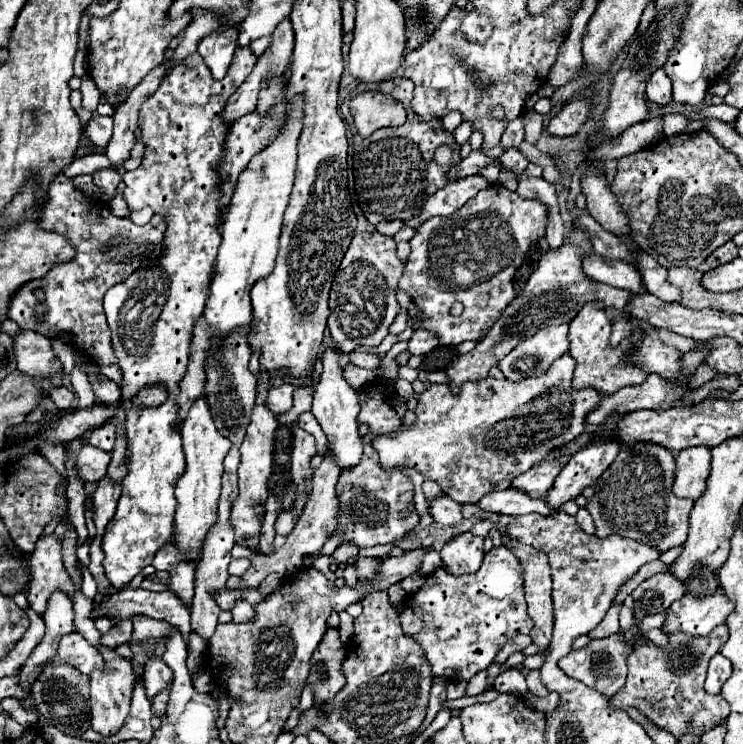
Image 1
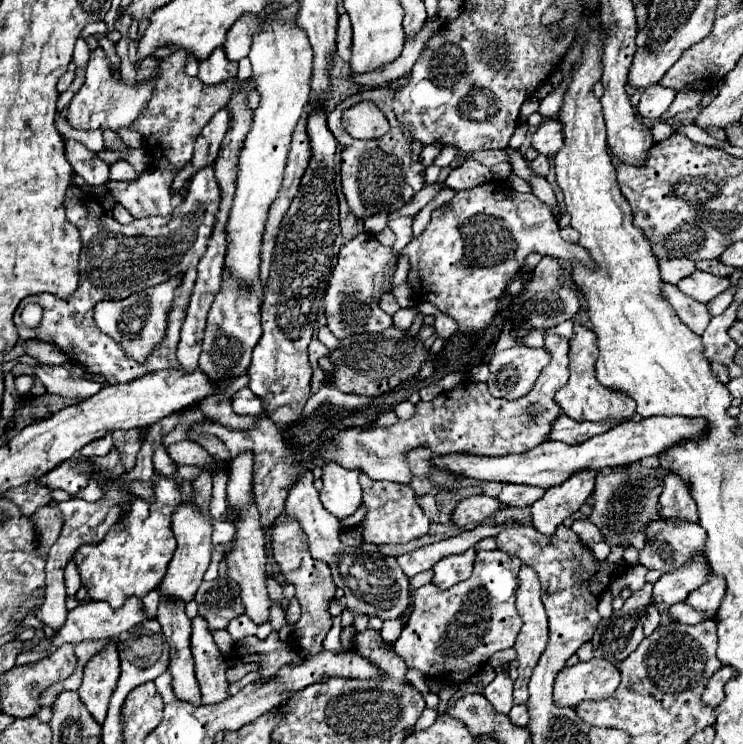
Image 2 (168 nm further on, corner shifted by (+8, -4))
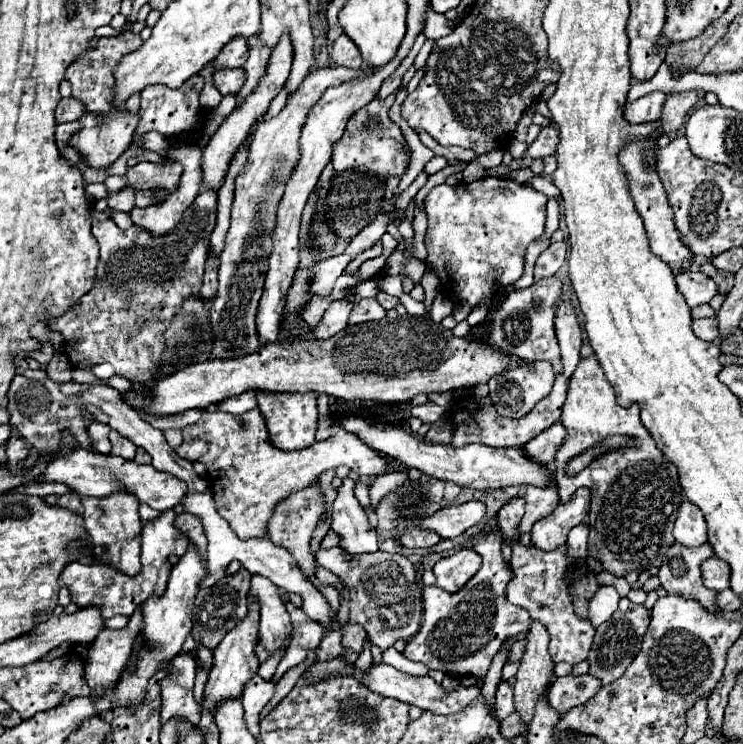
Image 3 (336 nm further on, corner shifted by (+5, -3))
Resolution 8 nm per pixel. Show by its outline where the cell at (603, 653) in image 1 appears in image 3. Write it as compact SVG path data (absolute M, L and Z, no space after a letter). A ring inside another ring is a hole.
M565 675L557 677L557 681L551 685L547 701L559 715L565 715L569 709L587 703L599 689L601 681L591 675L581 675L581 677Z

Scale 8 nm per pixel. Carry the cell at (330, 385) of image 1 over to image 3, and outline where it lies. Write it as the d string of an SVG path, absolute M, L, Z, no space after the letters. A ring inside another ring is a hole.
M343 479L339 495L333 503L333 525L331 529L341 537L339 547L349 555L379 551L375 529L369 525L365 509L355 497L355 479Z

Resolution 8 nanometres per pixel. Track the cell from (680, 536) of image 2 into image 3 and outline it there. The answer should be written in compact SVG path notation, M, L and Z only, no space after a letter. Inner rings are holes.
M675 543L667 549L667 559L659 567L657 575L661 579L661 585L667 589L667 593L683 595L687 599L693 599L705 607L709 613L721 613L715 605L717 591L711 591L701 581L699 565L701 561L709 559L713 555L713 549L709 543L701 547L685 547Z

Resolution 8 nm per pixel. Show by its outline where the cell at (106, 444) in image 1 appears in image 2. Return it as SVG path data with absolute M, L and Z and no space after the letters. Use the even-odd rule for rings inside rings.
M104 436L100 440L94 440L92 444L86 444L80 450L80 454L82 456L88 456L88 458L94 458L94 456L104 456L110 448L112 448L112 440L110 440L110 436Z

